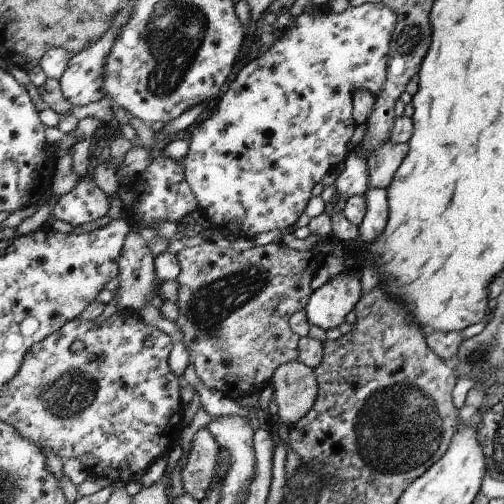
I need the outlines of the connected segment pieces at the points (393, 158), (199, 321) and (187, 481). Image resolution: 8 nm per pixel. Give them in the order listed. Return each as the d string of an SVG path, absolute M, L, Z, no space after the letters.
M391 140L385 142L378 150L368 153L361 148L361 144L358 144L354 151L356 154L367 154L367 171L369 176L369 184L372 184L374 188L386 189L392 182L394 175L400 164L409 151L408 143L394 144Z
M212 239L176 253L180 272L176 278L179 282L176 300L179 316L175 324L182 332L183 343L191 352L189 360L204 386L220 390L224 396L236 401L236 396L262 388L264 380L273 378L278 366L297 360L300 337L291 329L290 318L305 308L314 292L310 288L317 272L312 270L314 250L298 251L285 244L269 243L241 252L220 248Z
M206 428L197 432L192 444L189 458L181 470L182 489L195 499L201 500L210 487L209 478L215 474L220 446Z

